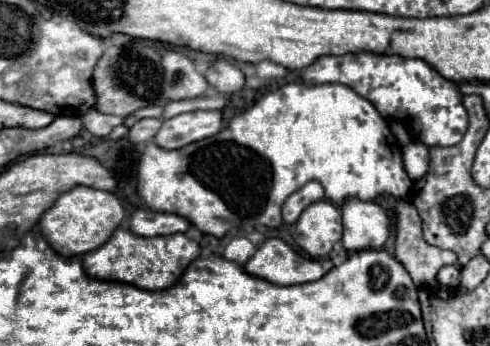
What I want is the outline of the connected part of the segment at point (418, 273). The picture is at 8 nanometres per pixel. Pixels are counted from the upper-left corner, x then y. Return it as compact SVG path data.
M406 199L398 201L396 213L398 213L398 223L396 223L396 253L394 255L404 263L406 271L410 273L416 287L432 287L432 289L438 287L438 283L436 283L438 269L444 267L444 265L456 265L456 261L458 261L456 255L452 251L438 249L438 247L432 247L432 245L424 243L420 217L418 217L416 207L410 201L406 201Z

